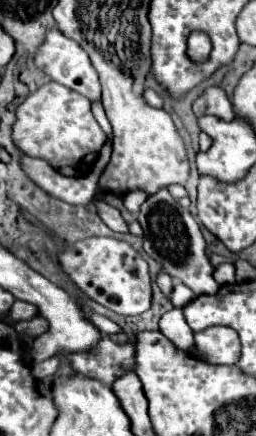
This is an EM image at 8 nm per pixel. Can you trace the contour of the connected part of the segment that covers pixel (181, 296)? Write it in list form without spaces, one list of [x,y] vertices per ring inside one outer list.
[[[175,283],[169,299],[171,299],[171,303],[179,303],[179,305],[183,305],[183,303],[193,301],[195,295],[193,295],[193,291],[189,291],[189,287],[185,287],[183,283]]]

